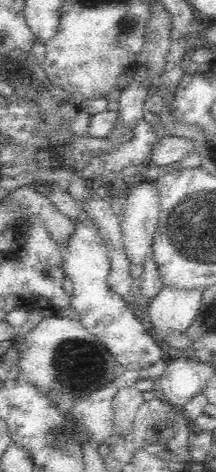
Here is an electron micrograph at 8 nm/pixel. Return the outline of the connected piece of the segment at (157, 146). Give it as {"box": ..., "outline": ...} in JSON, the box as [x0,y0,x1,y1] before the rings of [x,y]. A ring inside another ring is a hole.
{"box":[149,135,194,170],"outline":[[[165,135],[152,146],[149,165],[153,170],[182,160],[194,152],[193,142],[184,137]]]}

